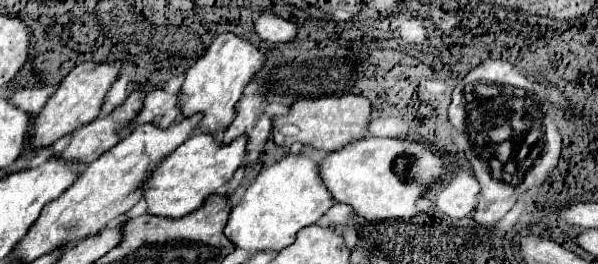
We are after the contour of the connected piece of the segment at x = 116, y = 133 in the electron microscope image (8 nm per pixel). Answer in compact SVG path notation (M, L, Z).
M135 89L131 95L117 105L107 117L97 117L89 125L83 125L75 131L75 137L65 147L61 157L77 157L79 161L91 163L107 149L117 145L125 135L129 135L135 127L135 117L143 109L145 91Z

